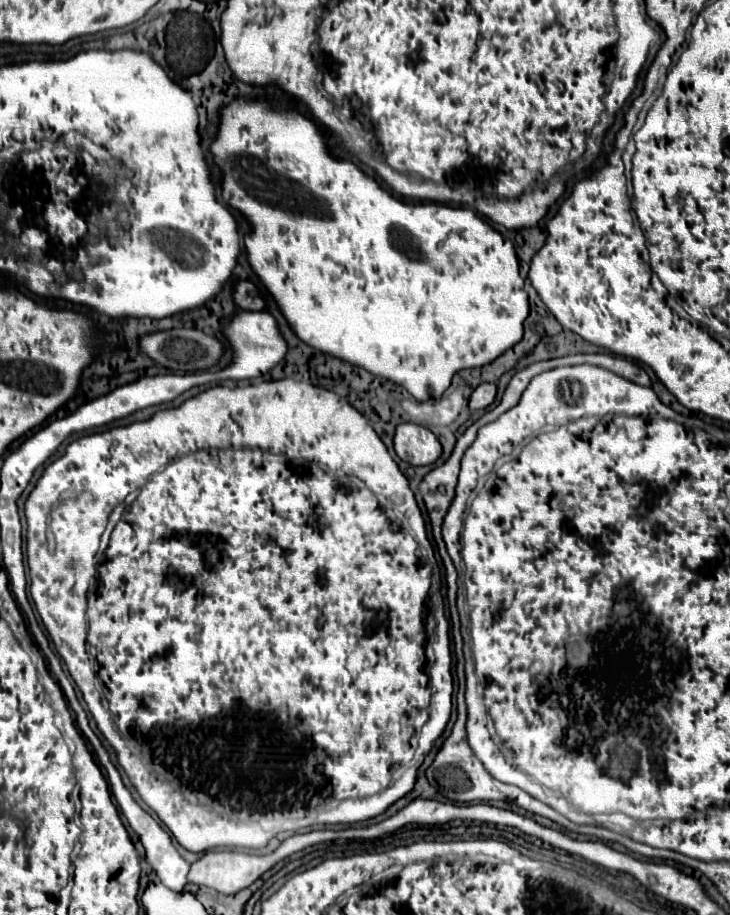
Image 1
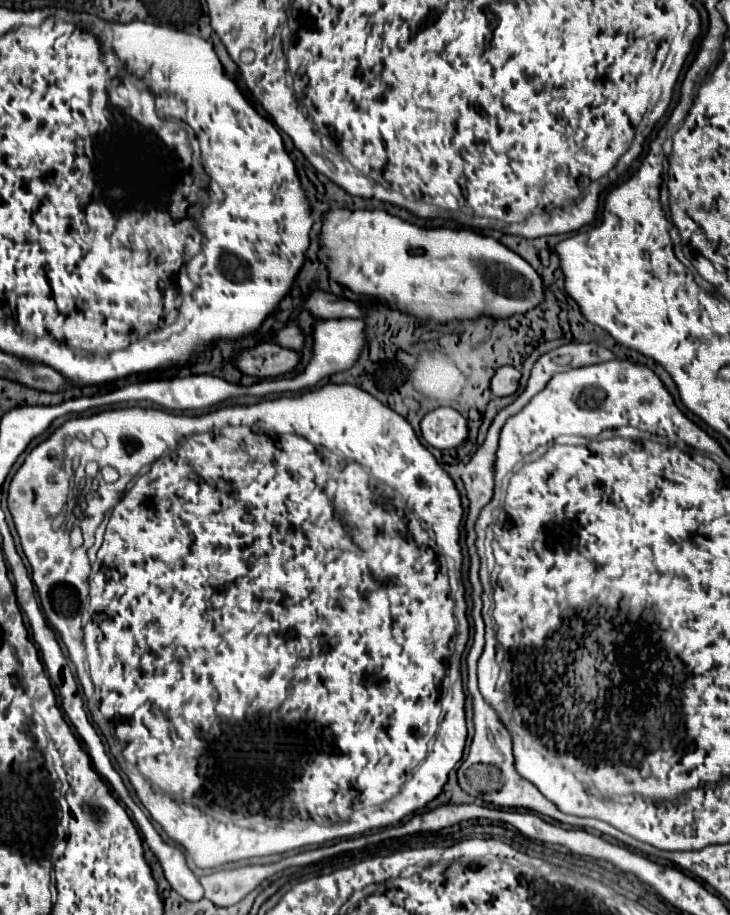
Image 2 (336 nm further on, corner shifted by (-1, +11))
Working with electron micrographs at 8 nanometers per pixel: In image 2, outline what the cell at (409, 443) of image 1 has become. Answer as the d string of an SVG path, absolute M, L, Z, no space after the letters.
M437 408L423 416L421 434L429 446L449 450L467 438L467 422L453 408Z

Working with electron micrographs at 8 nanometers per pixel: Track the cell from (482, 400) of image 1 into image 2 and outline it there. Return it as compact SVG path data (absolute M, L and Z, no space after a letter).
M501 366L495 372L493 380L491 380L491 392L495 396L509 396L509 394L513 394L517 390L519 378L521 378L521 374L519 374L517 368L513 368L513 366Z

